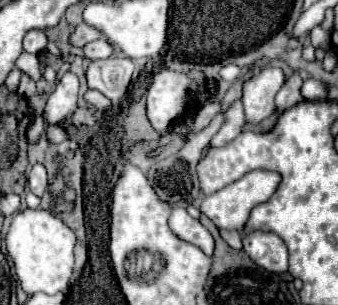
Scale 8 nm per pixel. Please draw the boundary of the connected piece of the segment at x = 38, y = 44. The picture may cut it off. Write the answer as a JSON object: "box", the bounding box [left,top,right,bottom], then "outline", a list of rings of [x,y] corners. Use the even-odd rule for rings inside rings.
{"box":[24,30,48,56],"outline":[[[30,30],[24,38],[24,50],[30,54],[36,54],[36,56],[46,52],[46,44],[48,44],[48,38],[42,30]]]}

